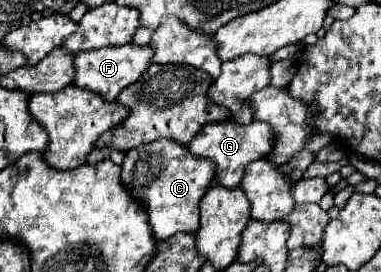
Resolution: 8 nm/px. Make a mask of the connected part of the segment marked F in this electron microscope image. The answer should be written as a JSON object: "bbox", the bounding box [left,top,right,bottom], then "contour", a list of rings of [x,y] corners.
{"bbox":[75,44,153,102],"contour":[[[125,44],[125,46],[107,46],[97,50],[79,52],[75,56],[75,84],[81,88],[89,88],[93,92],[99,92],[107,102],[115,102],[117,94],[127,88],[129,84],[137,82],[143,72],[151,66],[153,48],[151,46],[137,46],[137,44]]]}

